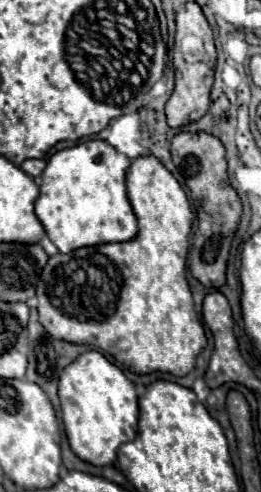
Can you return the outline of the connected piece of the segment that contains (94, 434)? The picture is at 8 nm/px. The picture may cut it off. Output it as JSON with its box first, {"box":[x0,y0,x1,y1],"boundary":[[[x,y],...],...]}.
{"box":[59,349,137,465],"boundary":[[[95,349],[81,353],[59,375],[63,427],[75,455],[91,465],[113,465],[117,447],[137,435],[137,393],[125,373]]]}

